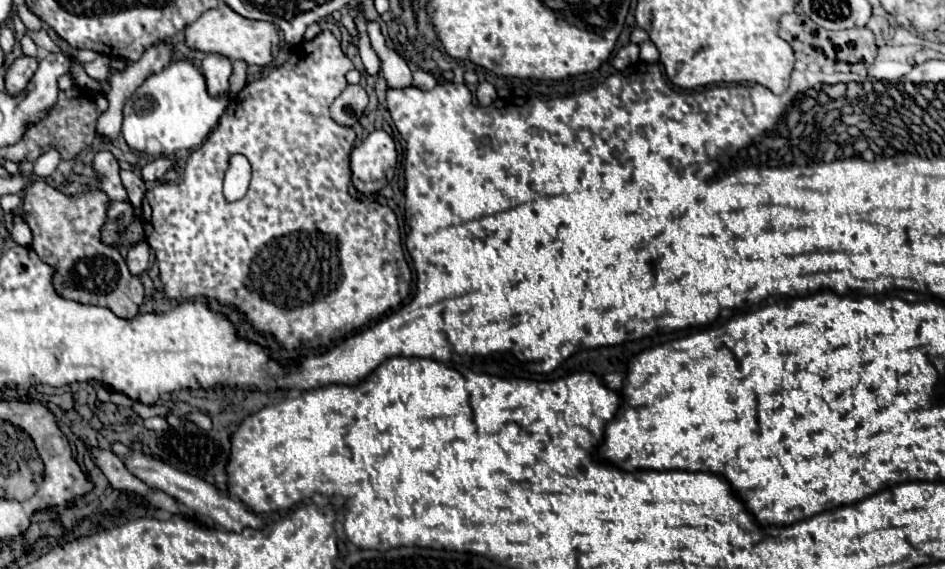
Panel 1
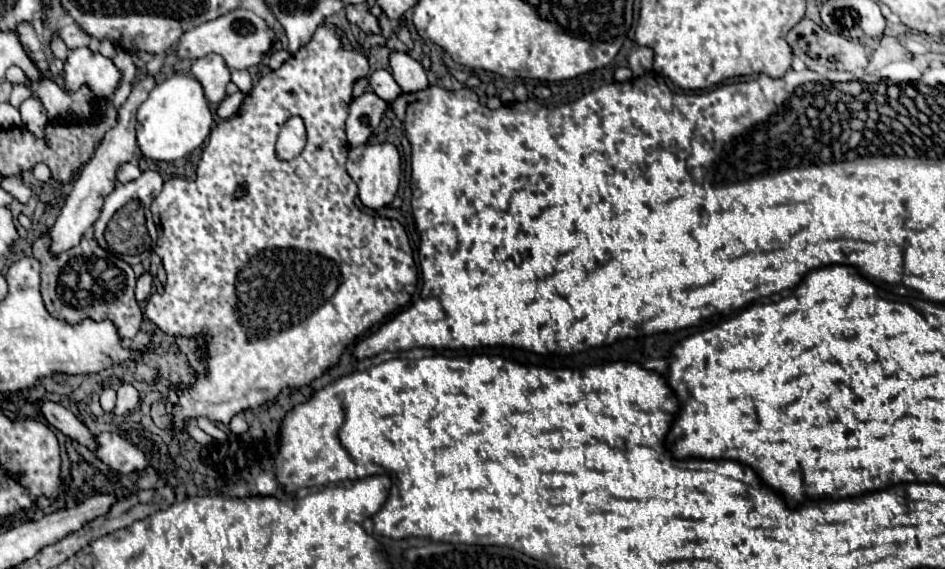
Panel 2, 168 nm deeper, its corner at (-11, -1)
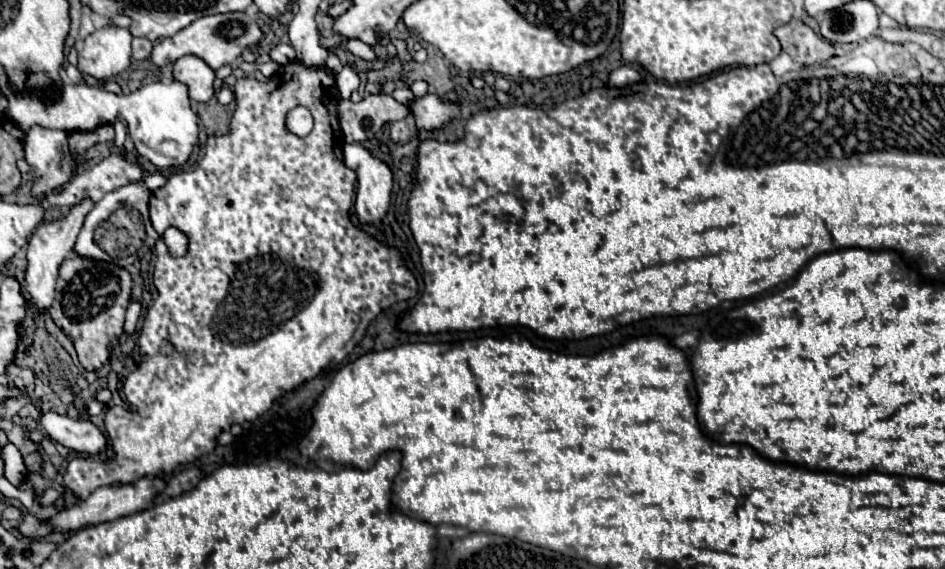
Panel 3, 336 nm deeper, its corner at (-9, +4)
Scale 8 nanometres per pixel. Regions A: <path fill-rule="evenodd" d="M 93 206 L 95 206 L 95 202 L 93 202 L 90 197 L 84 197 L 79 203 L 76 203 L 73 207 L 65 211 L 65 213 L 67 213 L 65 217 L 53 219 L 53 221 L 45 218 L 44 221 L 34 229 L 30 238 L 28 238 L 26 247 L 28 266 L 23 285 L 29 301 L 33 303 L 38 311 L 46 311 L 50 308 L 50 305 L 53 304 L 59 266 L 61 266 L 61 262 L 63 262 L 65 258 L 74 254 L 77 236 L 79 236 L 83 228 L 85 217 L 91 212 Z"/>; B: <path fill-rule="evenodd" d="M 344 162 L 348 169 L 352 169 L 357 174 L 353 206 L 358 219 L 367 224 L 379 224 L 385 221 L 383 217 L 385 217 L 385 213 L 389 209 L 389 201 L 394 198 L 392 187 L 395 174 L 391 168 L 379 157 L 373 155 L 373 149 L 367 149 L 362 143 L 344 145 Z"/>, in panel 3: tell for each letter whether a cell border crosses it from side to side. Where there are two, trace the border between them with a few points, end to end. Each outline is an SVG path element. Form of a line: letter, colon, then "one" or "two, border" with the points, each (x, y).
A: one
B: one

